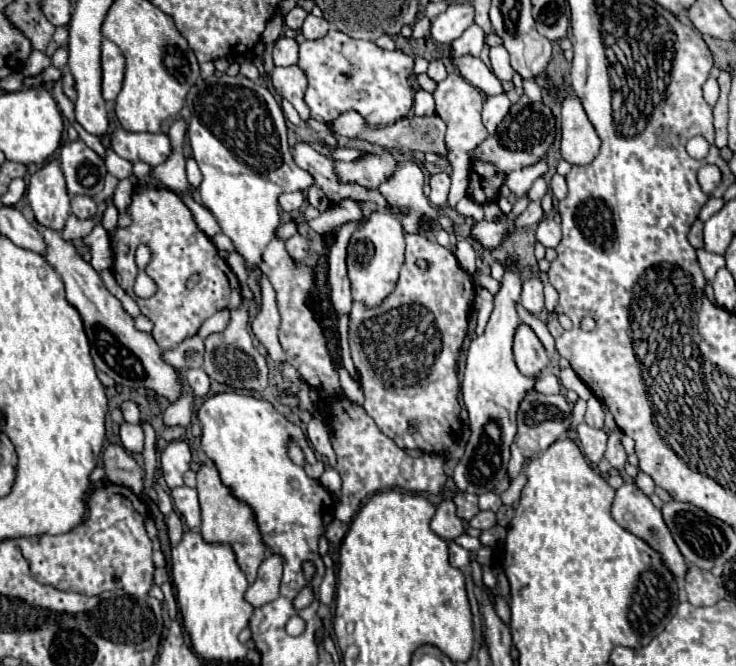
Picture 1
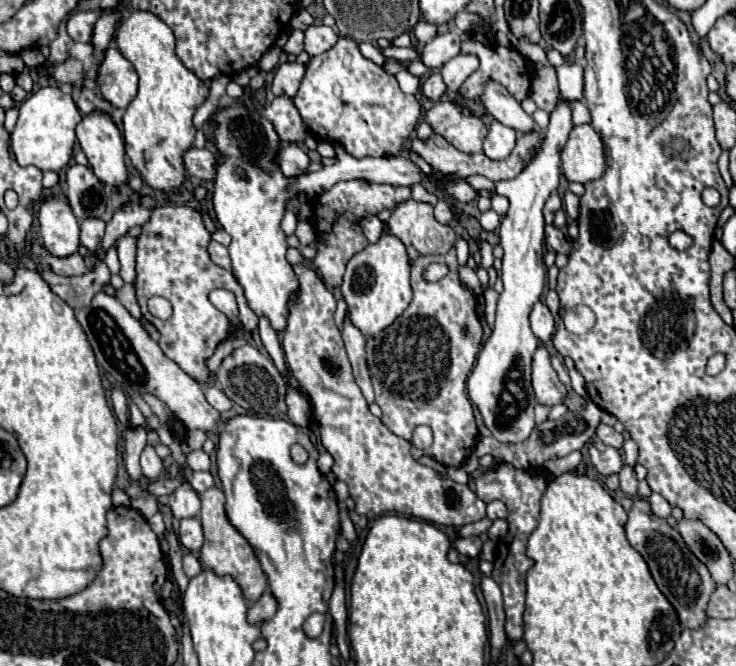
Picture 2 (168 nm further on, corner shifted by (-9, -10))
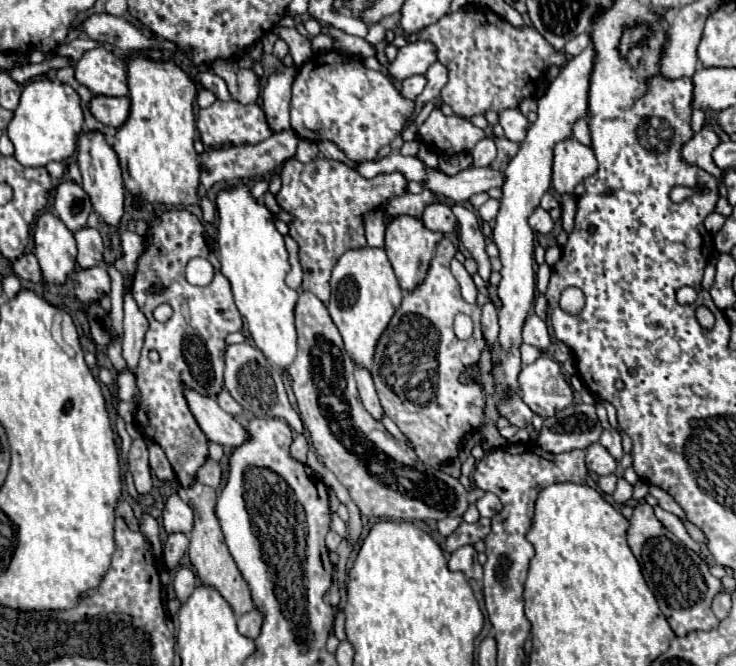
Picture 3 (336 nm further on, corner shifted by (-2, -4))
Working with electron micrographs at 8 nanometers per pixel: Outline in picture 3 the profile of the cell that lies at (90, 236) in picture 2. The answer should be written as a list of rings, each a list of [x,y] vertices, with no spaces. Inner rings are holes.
[[[81,228],[81,232],[75,234],[75,240],[77,240],[77,266],[87,270],[87,268],[93,268],[97,264],[101,264],[103,260],[103,240],[99,236],[97,230],[93,228]]]

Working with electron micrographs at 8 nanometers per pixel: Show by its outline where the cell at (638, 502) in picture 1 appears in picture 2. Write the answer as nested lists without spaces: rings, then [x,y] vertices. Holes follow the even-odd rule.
[[[644,498],[634,500],[624,528],[626,528],[628,542],[644,556],[658,588],[664,592],[664,596],[676,608],[682,624],[688,628],[702,626],[706,620],[704,610],[706,610],[708,598],[710,598],[712,590],[716,588],[716,584],[710,578],[708,568],[692,556],[692,552],[688,550],[688,546],[682,540],[682,536],[678,534],[678,530],[674,530],[664,518],[654,516],[648,500],[644,500]]]

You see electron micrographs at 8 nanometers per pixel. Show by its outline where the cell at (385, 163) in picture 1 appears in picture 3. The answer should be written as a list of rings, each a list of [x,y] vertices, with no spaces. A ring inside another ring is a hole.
[[[289,158],[281,168],[281,180],[283,184],[275,194],[275,200],[281,210],[293,216],[293,222],[289,222],[289,236],[293,236],[299,244],[299,258],[303,266],[301,288],[313,292],[327,304],[329,278],[339,256],[347,250],[367,246],[363,216],[371,210],[383,208],[391,198],[405,194],[407,180],[399,172],[365,178],[347,164],[325,158],[315,158],[309,164]]]

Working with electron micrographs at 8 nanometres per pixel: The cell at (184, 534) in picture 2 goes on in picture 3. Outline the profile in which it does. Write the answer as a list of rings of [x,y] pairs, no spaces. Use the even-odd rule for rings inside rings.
[[[169,534],[167,542],[163,546],[163,562],[167,570],[177,570],[179,562],[189,546],[189,538],[185,534]]]

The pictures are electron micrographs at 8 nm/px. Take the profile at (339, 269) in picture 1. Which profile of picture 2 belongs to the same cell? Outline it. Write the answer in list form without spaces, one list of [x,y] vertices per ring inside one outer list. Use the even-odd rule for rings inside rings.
[[[346,312],[346,318],[344,318],[344,326],[342,326],[342,338],[344,338],[346,352],[348,352],[348,358],[352,362],[352,368],[354,368],[356,382],[358,382],[366,402],[372,404],[374,402],[374,390],[372,390],[372,384],[370,384],[370,376],[368,376],[368,368],[366,368],[366,352],[364,352],[366,336],[350,322],[348,312]]]

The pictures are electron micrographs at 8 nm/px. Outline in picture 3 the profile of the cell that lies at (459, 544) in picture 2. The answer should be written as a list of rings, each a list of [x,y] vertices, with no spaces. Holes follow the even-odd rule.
[[[461,546],[451,554],[451,558],[447,562],[447,568],[451,572],[463,572],[467,578],[481,580],[483,570],[481,570],[481,564],[475,560],[475,554],[477,552],[475,552],[473,546]]]

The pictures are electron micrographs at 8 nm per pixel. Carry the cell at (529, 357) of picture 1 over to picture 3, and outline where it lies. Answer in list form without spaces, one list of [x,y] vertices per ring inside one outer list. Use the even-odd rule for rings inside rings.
[[[539,356],[533,364],[523,366],[519,396],[541,418],[549,418],[573,402],[571,386],[565,382],[559,364],[549,356]]]

